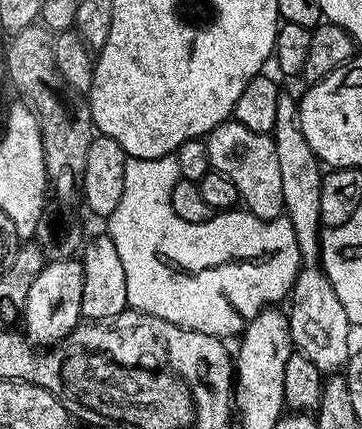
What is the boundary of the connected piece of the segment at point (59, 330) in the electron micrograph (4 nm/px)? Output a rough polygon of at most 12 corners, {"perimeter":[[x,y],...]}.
{"perimeter":[[46,262],[21,321],[38,348],[63,342],[83,321],[84,268]]}

